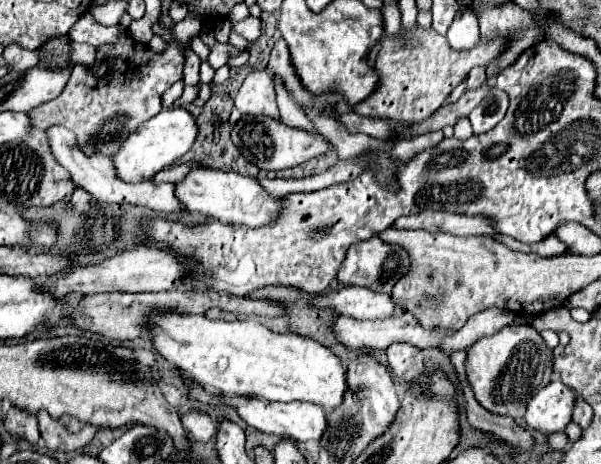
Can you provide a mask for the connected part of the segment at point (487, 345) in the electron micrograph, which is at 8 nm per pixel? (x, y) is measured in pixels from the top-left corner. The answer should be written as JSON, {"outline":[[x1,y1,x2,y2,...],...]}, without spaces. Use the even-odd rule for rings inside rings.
{"outline":[[506,325,496,335,482,337,468,347,466,377,476,401,486,411,518,419,524,417,534,393,550,383,552,363,552,349,546,347,538,331,528,331,528,325]]}

